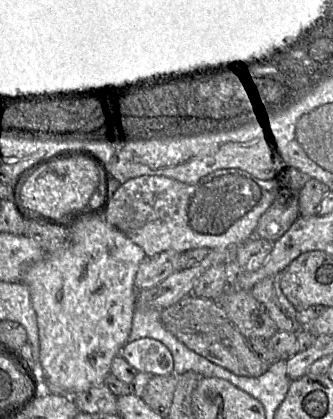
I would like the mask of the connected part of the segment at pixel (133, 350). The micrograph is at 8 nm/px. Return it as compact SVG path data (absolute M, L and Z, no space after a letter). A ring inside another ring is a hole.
M151 338L128 341L119 355L138 372L152 376L172 375L174 362L169 349Z

